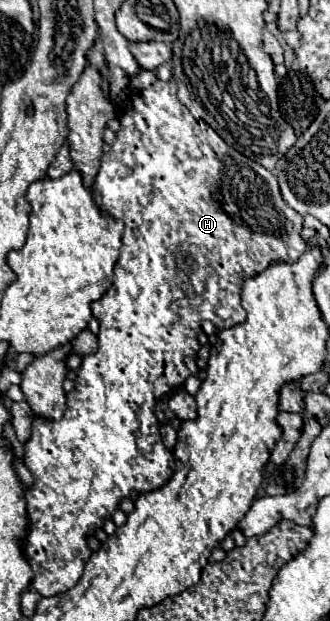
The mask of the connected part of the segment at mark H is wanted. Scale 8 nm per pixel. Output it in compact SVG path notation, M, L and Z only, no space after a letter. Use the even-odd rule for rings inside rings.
M155 81L151 87L141 89L139 93L133 95L131 107L123 107L119 115L119 131L117 139L111 145L109 155L101 157L101 167L93 183L93 195L95 203L105 217L115 217L125 223L125 245L121 245L121 257L115 263L115 279L113 285L99 297L97 301L91 303L93 317L99 321L99 349L97 353L85 355L83 363L77 371L75 379L75 389L67 393L67 409L59 421L55 419L45 419L35 415L33 425L31 425L31 439L25 443L25 455L23 455L23 465L33 473L35 483L31 487L25 487L25 501L27 501L27 517L29 517L29 527L25 533L25 539L21 543L21 549L33 569L33 581L31 589L37 591L41 597L55 597L59 593L65 593L73 589L83 573L85 561L91 555L91 549L87 547L87 533L93 533L97 527L101 527L105 517L111 517L111 513L119 507L119 501L123 497L135 499L137 495L145 491L153 491L167 483L175 471L175 459L173 453L163 445L161 435L159 435L159 425L157 417L153 415L155 403L163 399L165 395L171 395L175 387L181 387L183 381L189 375L197 375L199 367L195 363L197 351L199 351L199 341L197 335L213 335L221 329L229 329L237 323L245 321L245 309L241 307L241 291L243 291L243 279L245 277L255 277L257 273L265 271L273 263L295 263L305 251L309 251L307 241L301 237L303 229L303 217L293 211L281 197L277 177L267 171L265 167L257 165L255 161L247 159L245 155L237 153L233 147L229 147L207 123L197 121L189 109L177 99L177 85L175 81Z

